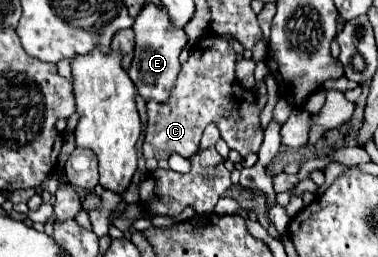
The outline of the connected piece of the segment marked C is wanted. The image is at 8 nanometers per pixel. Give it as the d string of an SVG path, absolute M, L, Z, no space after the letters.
M210 33L192 47L188 61L182 63L176 87L172 89L172 99L168 99L168 103L146 101L148 129L142 145L144 157L168 159L172 153L186 159L192 157L198 151L204 127L210 123L220 129L220 135L230 149L238 151L242 157L259 152L264 129L260 125L261 111L256 103L256 93L240 85L234 73L234 63L234 49L224 37Z

